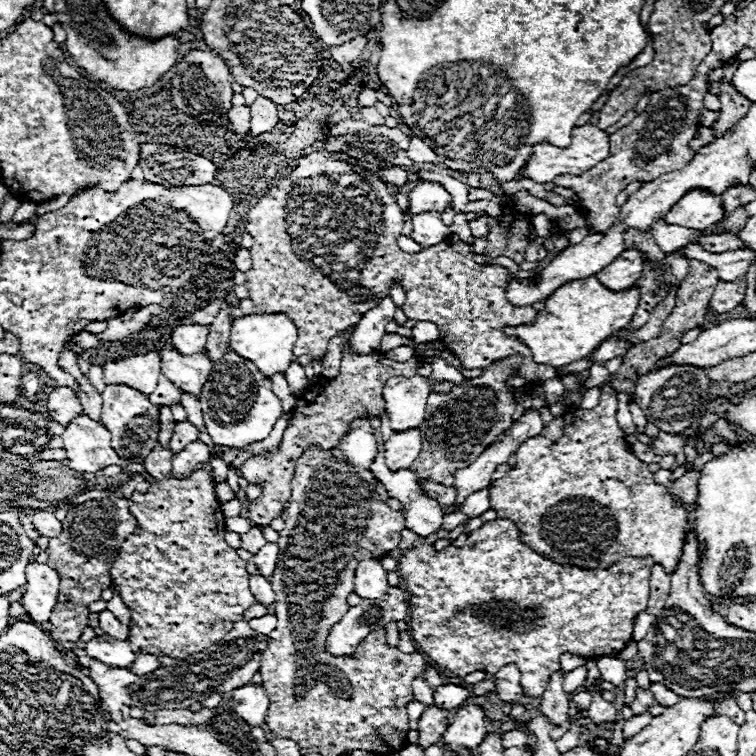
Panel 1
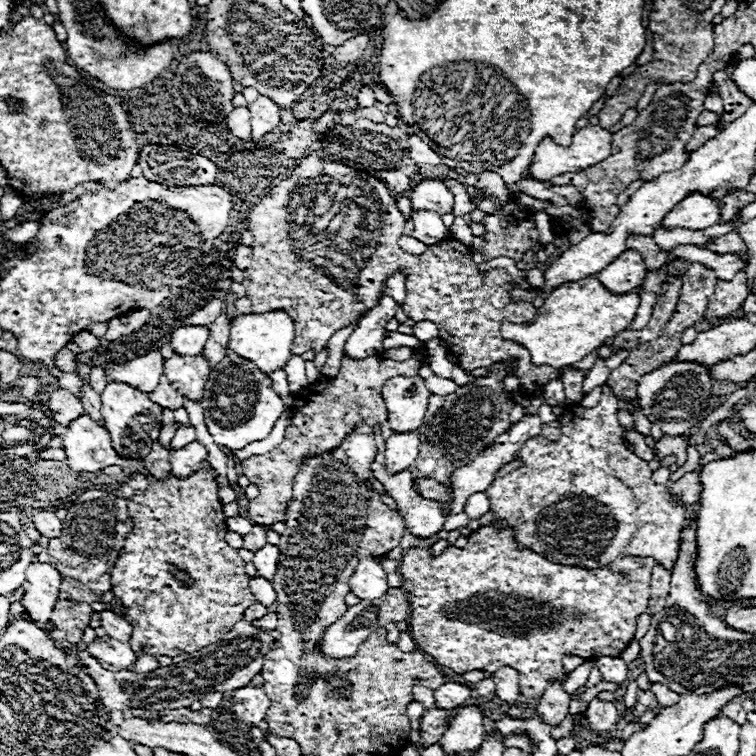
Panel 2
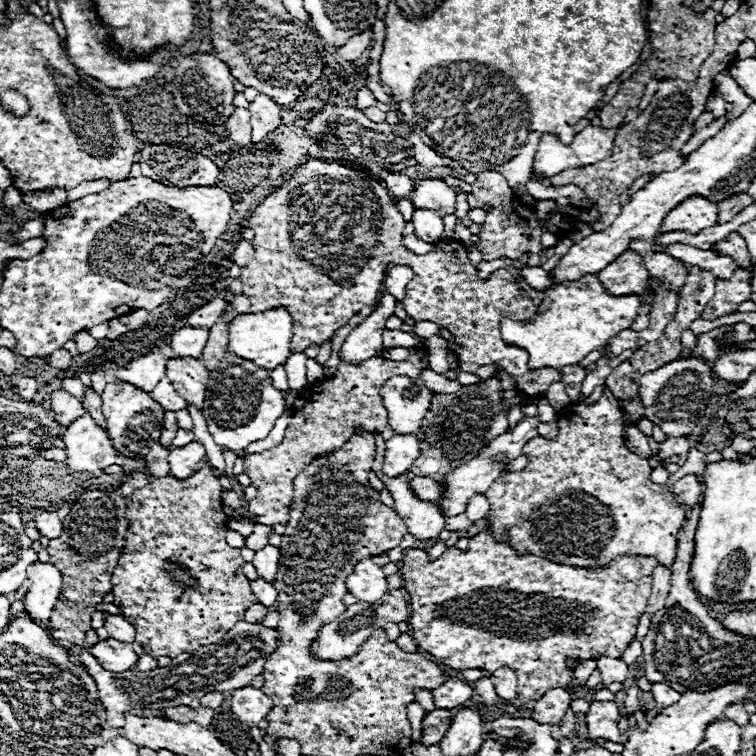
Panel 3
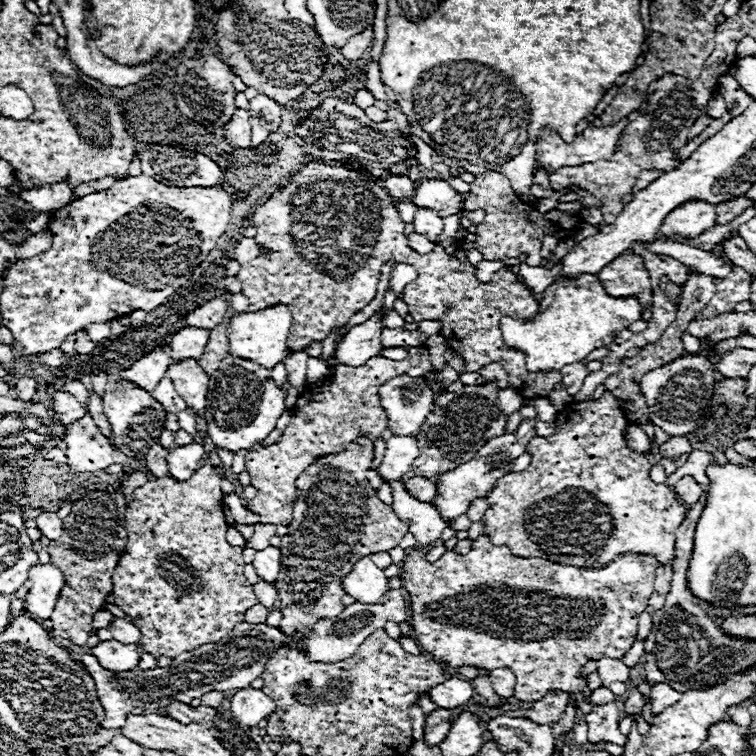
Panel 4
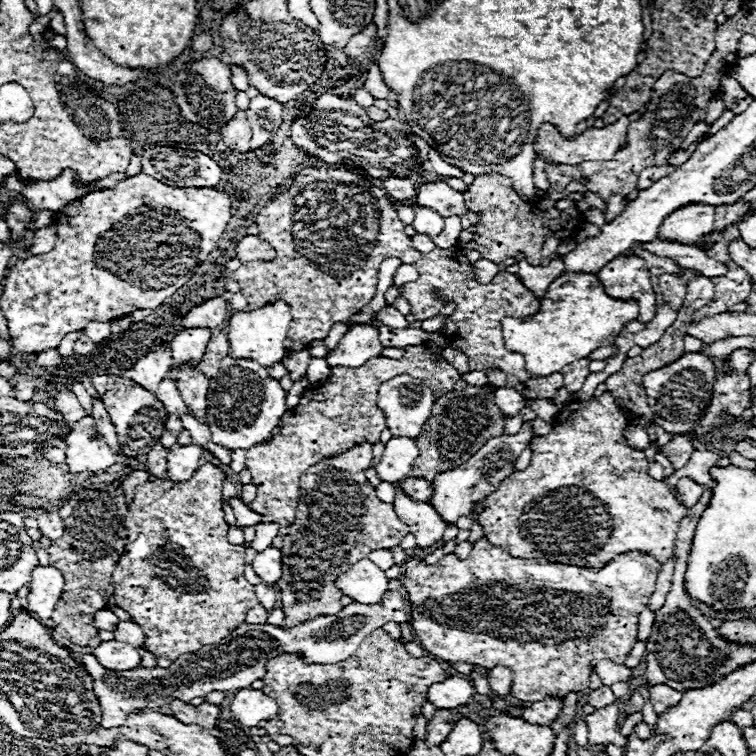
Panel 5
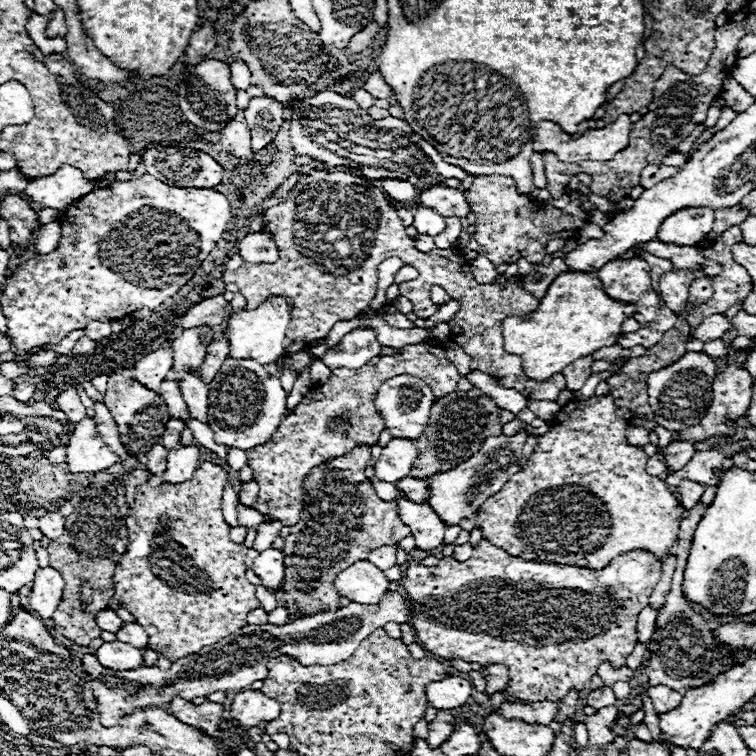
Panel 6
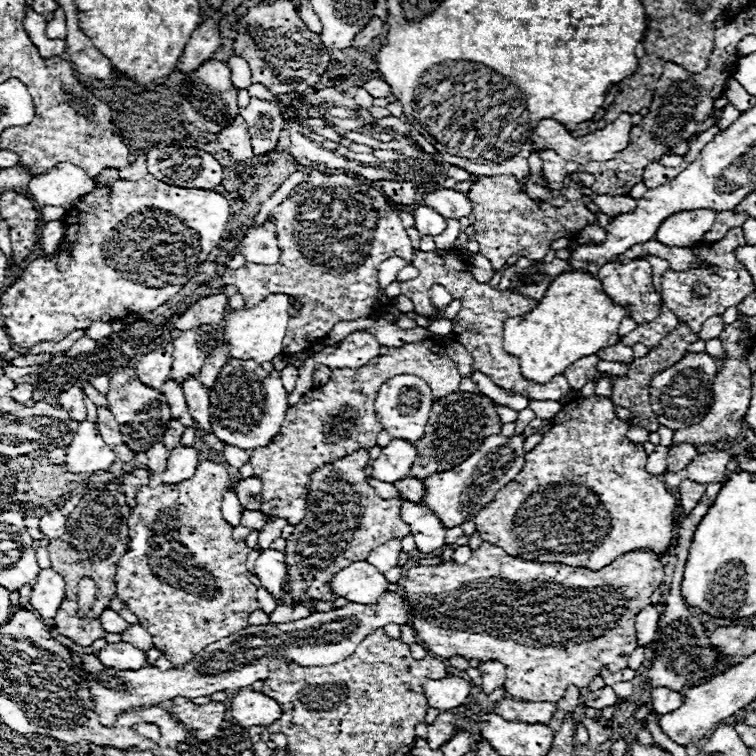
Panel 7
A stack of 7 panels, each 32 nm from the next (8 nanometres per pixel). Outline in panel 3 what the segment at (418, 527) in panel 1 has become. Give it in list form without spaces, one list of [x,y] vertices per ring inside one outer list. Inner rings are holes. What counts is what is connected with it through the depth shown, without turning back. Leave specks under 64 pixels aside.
[[[380,434],[375,435],[376,456],[372,462],[371,469],[376,472],[376,476],[384,482],[388,492],[394,498],[394,510],[404,518],[408,532],[414,534],[418,540],[430,540],[438,538],[438,534],[444,530],[444,514],[440,512],[436,502],[420,500],[412,488],[410,488],[410,476],[400,474],[396,478],[388,478],[382,472],[382,462],[384,462],[384,452],[386,449],[385,440]]]

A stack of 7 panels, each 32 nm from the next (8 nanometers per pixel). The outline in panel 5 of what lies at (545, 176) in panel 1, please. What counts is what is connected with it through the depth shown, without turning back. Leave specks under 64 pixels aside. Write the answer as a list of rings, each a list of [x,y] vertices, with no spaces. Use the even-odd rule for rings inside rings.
[[[628,116],[620,118],[618,122],[610,124],[610,126],[604,126],[604,128],[588,128],[584,134],[576,136],[574,140],[566,140],[562,138],[562,134],[550,126],[550,124],[544,124],[540,126],[538,130],[538,138],[534,142],[534,148],[536,148],[536,154],[542,158],[542,160],[552,160],[554,164],[582,164],[582,162],[596,162],[596,160],[612,160],[614,154],[616,154],[616,148],[620,148],[626,140],[626,128],[628,128],[630,120]]]

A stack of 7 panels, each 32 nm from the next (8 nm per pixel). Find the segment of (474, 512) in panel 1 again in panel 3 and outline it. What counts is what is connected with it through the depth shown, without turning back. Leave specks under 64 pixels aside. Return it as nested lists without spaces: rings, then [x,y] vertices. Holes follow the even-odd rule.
[[[484,494],[474,496],[474,498],[470,498],[470,500],[468,500],[466,516],[468,516],[472,522],[476,522],[476,520],[484,518],[484,516],[486,516],[486,512],[488,512],[488,500],[486,500],[486,496],[484,496]]]

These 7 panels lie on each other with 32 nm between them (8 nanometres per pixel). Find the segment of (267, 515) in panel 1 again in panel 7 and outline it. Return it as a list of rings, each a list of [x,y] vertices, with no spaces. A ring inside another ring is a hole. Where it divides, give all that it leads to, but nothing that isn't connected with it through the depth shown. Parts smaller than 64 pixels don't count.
[[[432,338],[402,348],[392,348],[390,354],[376,356],[360,370],[332,370],[328,384],[312,388],[308,394],[304,394],[302,400],[288,410],[274,440],[268,446],[250,452],[248,462],[254,468],[254,476],[262,480],[260,512],[270,518],[284,518],[288,524],[298,524],[306,510],[306,494],[312,470],[334,462],[336,458],[352,454],[358,448],[376,446],[382,424],[374,414],[374,398],[378,394],[378,388],[388,378],[394,378],[398,374],[414,374],[428,382],[436,400],[444,398],[444,394],[456,392],[462,376],[458,374],[456,364],[440,350],[442,346]]]

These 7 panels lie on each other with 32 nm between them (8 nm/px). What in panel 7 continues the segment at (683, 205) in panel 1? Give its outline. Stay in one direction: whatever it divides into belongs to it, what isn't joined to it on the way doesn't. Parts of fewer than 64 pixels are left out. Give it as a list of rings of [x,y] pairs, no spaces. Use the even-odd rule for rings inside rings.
[[[684,210],[660,224],[656,240],[666,246],[696,246],[716,220],[714,210]]]

